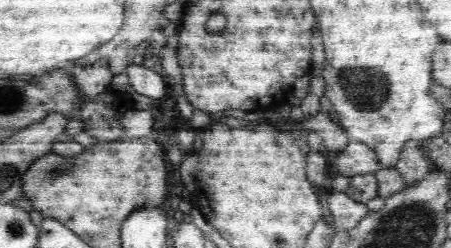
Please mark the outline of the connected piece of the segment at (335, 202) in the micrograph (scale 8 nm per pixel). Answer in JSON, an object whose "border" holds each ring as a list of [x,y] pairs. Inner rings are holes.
{"border":[[[331,191],[329,212],[335,220],[335,229],[352,229],[357,227],[361,219],[370,215],[365,204],[357,203],[345,195],[344,191]]]}

